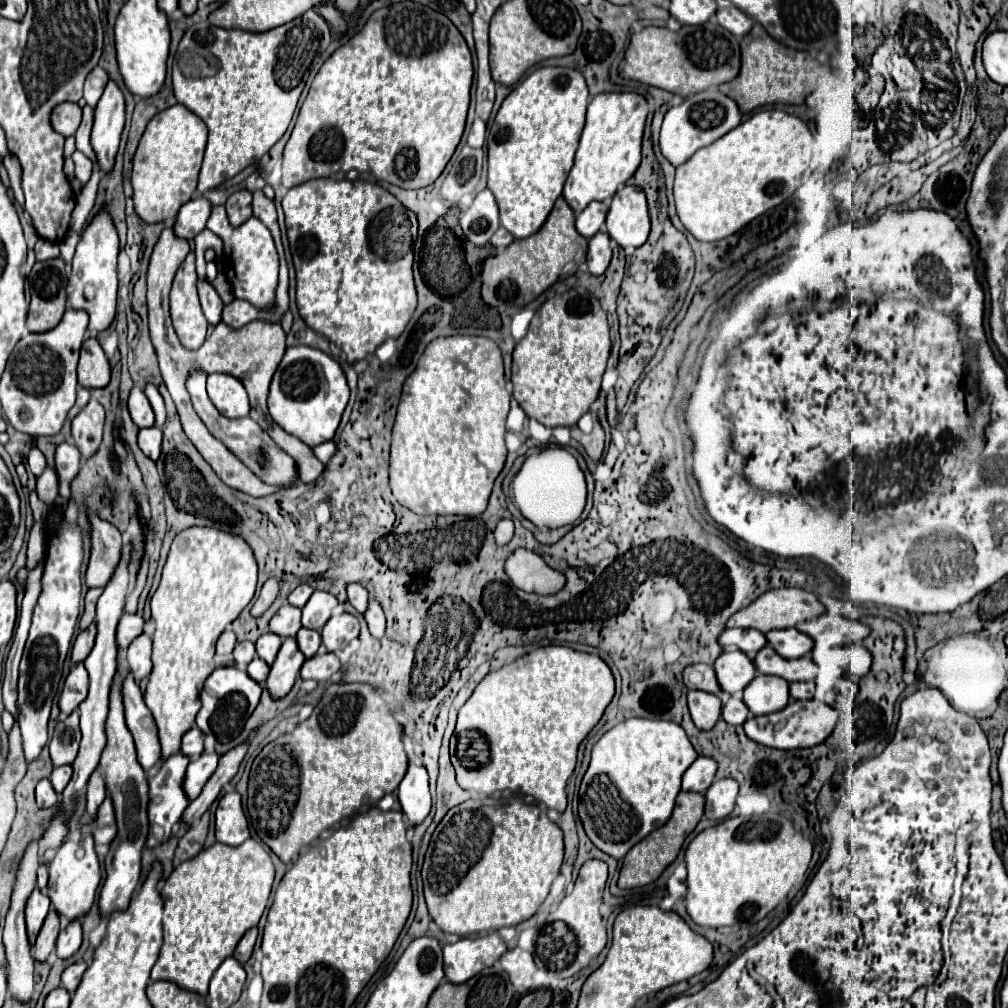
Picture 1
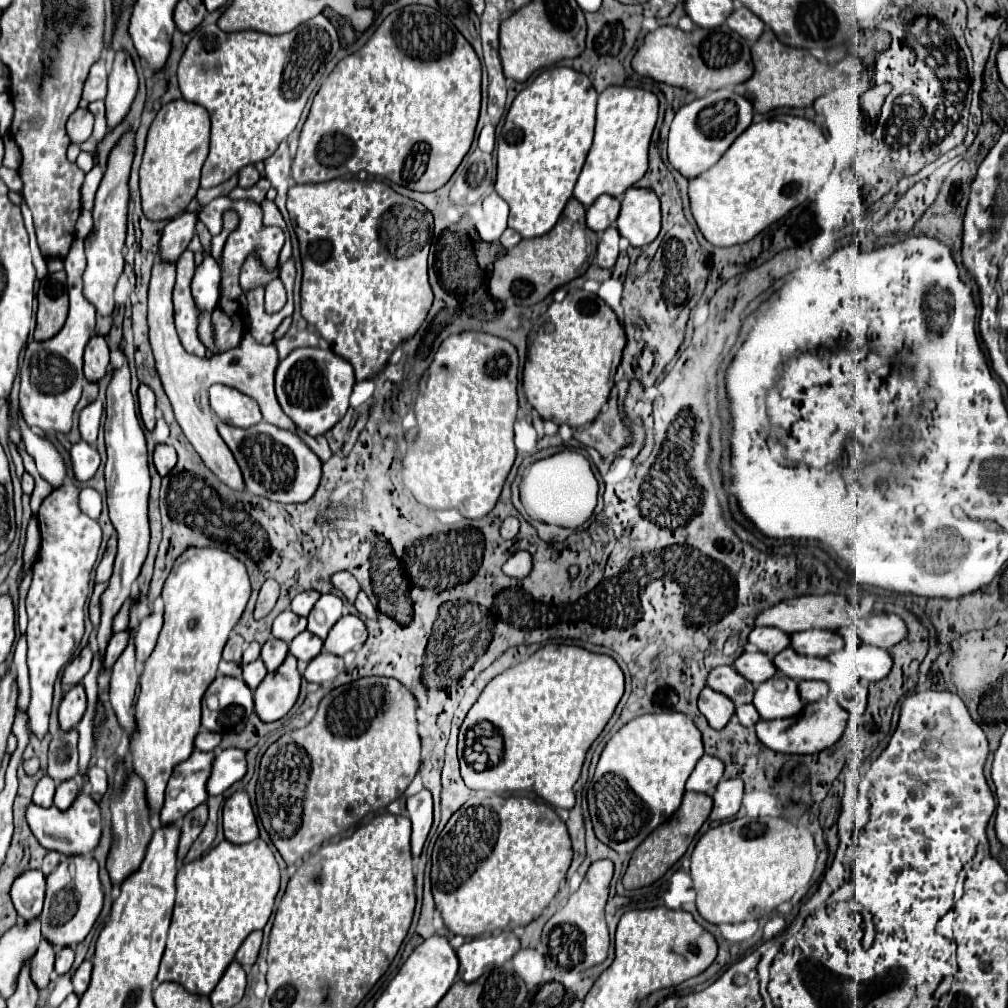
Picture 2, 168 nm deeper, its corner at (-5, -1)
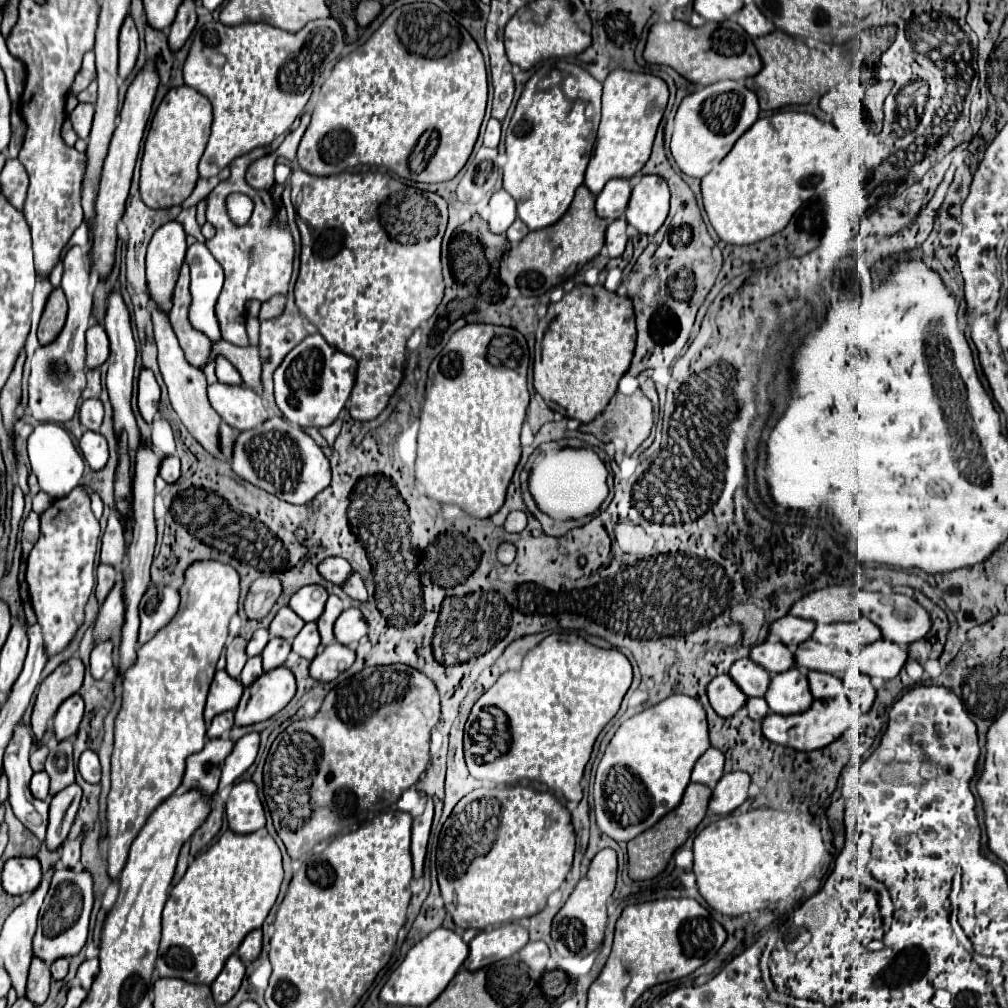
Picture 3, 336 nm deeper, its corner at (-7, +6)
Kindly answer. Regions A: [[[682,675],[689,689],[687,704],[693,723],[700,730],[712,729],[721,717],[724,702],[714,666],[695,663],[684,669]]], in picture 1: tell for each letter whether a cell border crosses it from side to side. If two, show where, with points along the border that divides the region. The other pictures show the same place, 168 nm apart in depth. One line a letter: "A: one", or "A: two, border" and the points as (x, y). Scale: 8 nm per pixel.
A: two, border (689, 690), (706, 690), (721, 696)

